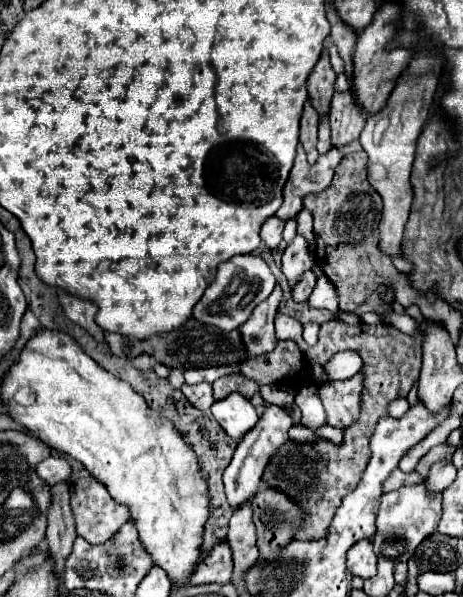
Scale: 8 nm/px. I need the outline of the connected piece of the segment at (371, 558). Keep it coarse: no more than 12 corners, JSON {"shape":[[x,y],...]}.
{"shape":[[359,540],[347,552],[347,570],[371,578],[377,556],[371,540]]}

